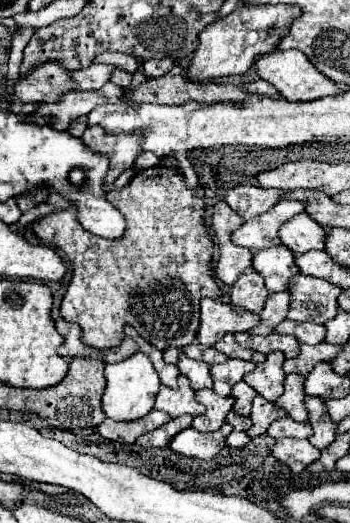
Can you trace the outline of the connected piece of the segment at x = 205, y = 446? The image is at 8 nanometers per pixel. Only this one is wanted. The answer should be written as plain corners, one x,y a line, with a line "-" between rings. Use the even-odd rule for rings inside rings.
227,422
217,432
205,432
205,434
193,430
193,428
187,428
181,434
177,434
177,438
173,438
169,448
173,452
189,456
189,458
211,460
225,446
225,438
231,432
233,432
233,426

